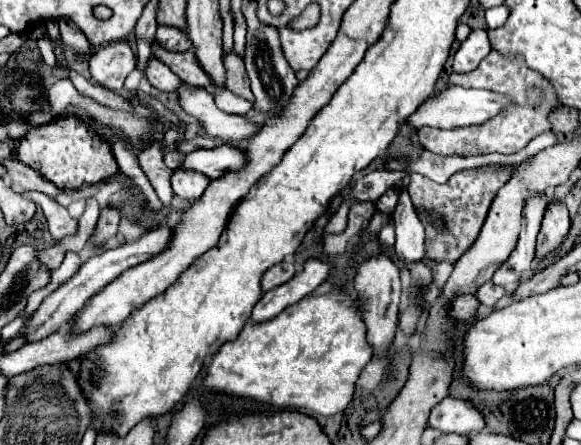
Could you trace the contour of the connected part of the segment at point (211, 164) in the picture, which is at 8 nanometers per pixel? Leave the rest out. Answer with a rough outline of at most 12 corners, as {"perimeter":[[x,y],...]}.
{"perimeter":[[221,144],[185,156],[183,170],[219,178],[245,164],[243,148]]}

